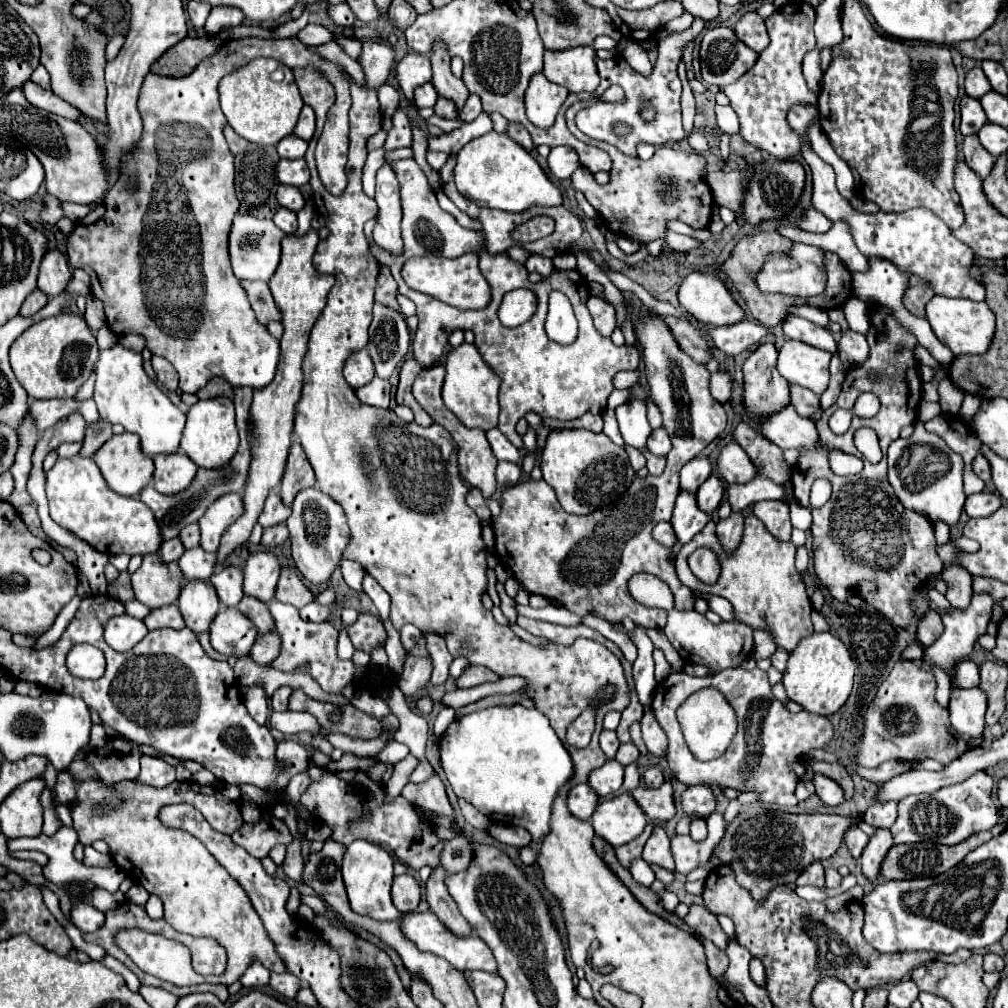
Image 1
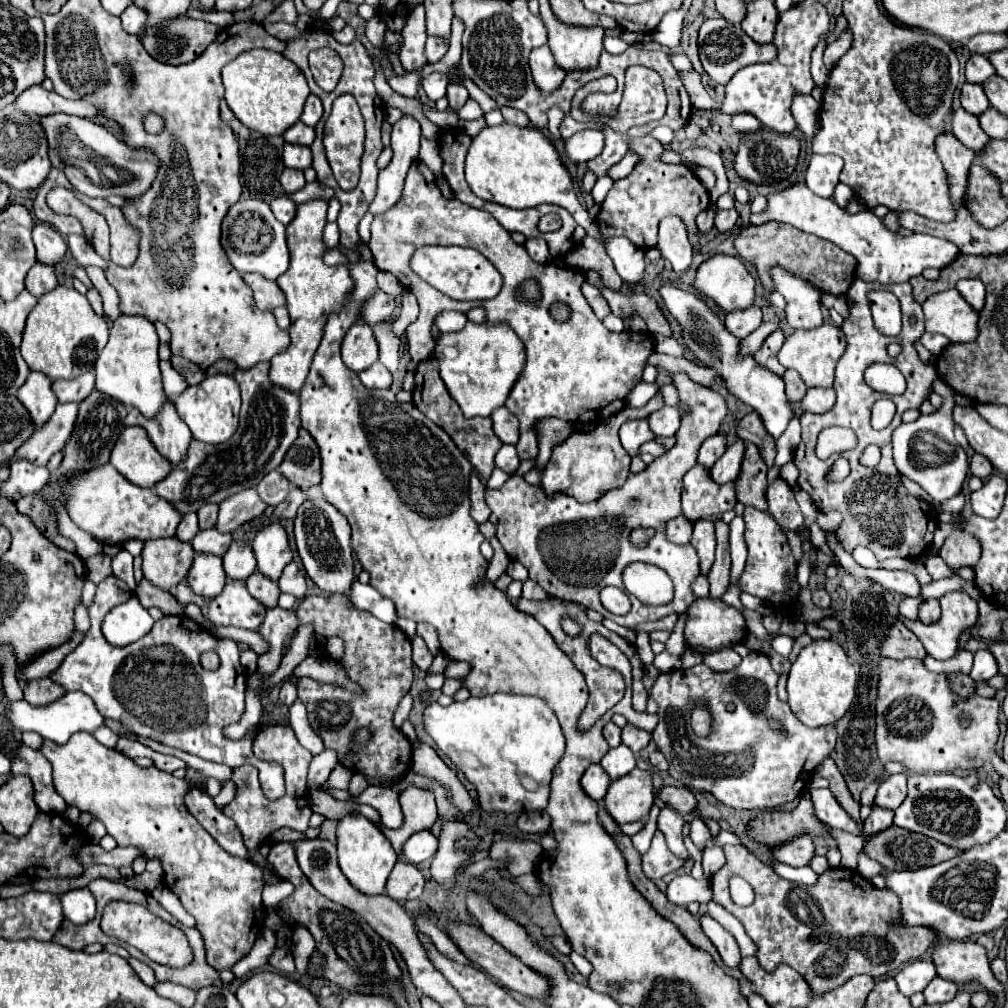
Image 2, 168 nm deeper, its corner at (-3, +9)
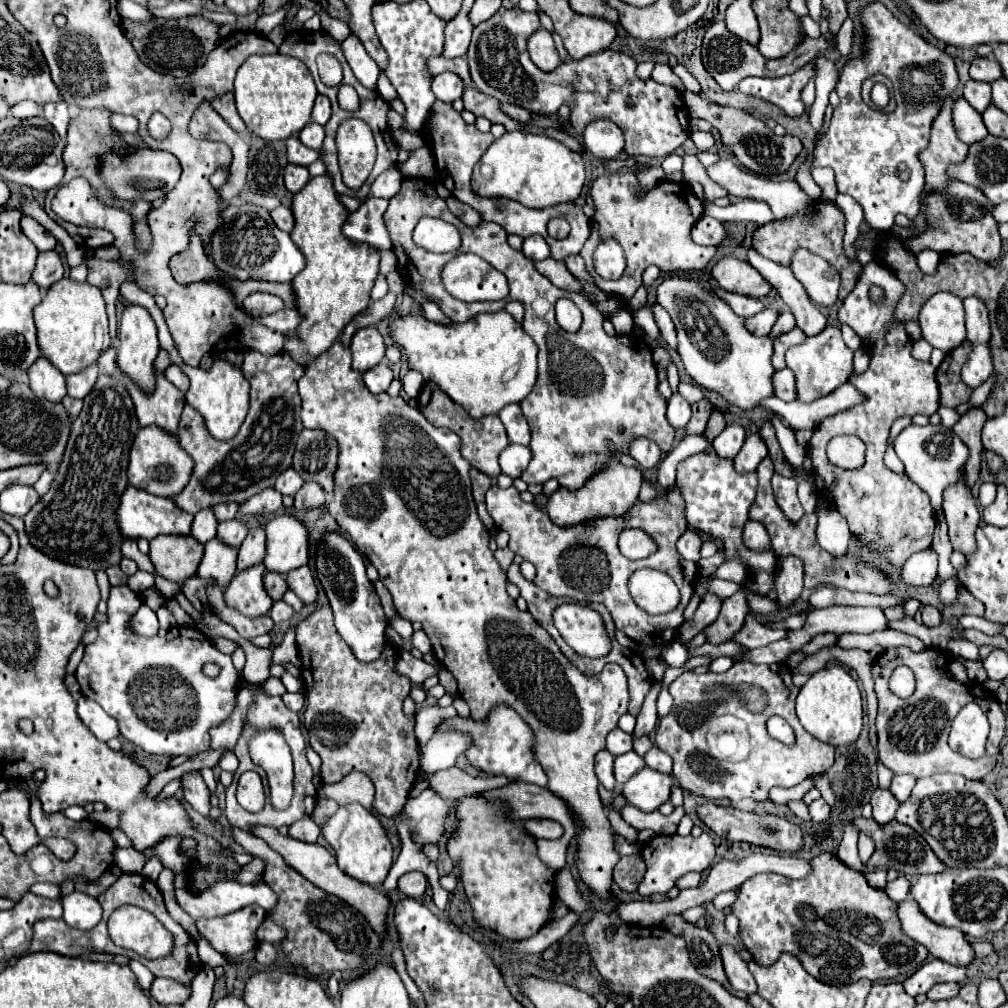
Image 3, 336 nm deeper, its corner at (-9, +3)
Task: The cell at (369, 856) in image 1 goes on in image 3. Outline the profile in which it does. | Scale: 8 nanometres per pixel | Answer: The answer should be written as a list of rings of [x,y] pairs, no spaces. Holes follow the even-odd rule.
[[[362,804],[340,806],[338,812],[326,818],[320,826],[324,840],[336,850],[338,866],[352,878],[370,886],[380,886],[392,866],[392,846],[380,820]]]

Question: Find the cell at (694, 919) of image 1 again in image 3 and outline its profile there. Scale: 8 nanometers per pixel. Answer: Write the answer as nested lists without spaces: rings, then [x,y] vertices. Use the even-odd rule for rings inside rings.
[[[722,946],[720,952],[722,952],[722,962],[724,962],[724,970],[730,986],[746,994],[756,994],[756,982],[752,980],[752,974],[746,962],[740,958],[740,954],[732,946]]]

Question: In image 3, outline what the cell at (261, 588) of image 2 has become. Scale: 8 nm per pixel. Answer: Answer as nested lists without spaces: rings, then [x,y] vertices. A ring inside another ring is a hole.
[[[266,572],[264,574],[264,586],[266,586],[268,594],[272,596],[272,600],[280,600],[282,594],[288,590],[284,576],[278,574],[278,572]]]

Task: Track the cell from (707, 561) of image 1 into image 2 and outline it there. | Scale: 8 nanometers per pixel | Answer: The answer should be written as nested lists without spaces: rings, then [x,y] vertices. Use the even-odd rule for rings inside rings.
[[[684,372],[672,374],[672,384],[678,390],[680,404],[688,406],[688,410],[682,410],[676,444],[666,454],[648,464],[644,472],[632,474],[622,488],[610,490],[596,502],[582,504],[562,492],[546,494],[540,484],[528,484],[524,476],[512,474],[502,488],[486,490],[486,504],[492,510],[490,522],[496,524],[496,538],[512,560],[522,562],[528,568],[532,580],[536,580],[550,596],[574,600],[594,608],[604,618],[610,618],[628,628],[636,628],[646,620],[664,618],[672,612],[682,614],[686,606],[690,606],[690,602],[696,598],[692,592],[692,582],[700,574],[698,554],[694,546],[678,546],[668,542],[664,538],[664,522],[682,514],[682,478],[696,464],[702,442],[718,432],[728,408],[718,392],[696,384]],[[648,526],[656,528],[658,534],[654,534],[646,546],[632,544],[630,532]],[[638,560],[664,568],[672,578],[678,596],[674,596],[674,602],[664,606],[648,606],[638,602],[636,596],[628,596],[632,610],[626,616],[614,616],[600,604],[598,594],[604,586],[618,586],[624,590],[622,572],[630,562]]]

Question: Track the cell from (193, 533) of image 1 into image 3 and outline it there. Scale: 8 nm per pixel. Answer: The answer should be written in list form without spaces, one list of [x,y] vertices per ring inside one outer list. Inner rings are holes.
[[[236,502],[216,504],[216,506],[214,506],[214,512],[216,512],[216,518],[218,518],[220,522],[224,522],[224,520],[232,520],[232,518],[236,516],[236,512],[238,512],[238,504],[236,504]]]

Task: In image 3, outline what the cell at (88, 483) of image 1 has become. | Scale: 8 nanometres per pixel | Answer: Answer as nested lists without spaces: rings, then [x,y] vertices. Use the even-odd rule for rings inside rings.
[[[128,486],[124,490],[124,496],[122,496],[122,502],[118,508],[118,520],[120,520],[120,530],[122,530],[124,538],[152,540],[158,534],[180,534],[180,536],[190,534],[190,526],[192,526],[194,516],[180,510],[174,504],[174,500],[170,500],[170,498],[158,498],[158,496],[152,496],[140,488]]]

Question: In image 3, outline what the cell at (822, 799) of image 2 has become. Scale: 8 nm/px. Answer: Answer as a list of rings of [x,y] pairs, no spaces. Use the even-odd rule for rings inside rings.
[[[818,798],[818,800],[814,800],[814,802],[808,806],[808,812],[810,812],[812,820],[824,822],[824,820],[828,820],[828,816],[830,816],[830,806],[826,804],[824,798]]]

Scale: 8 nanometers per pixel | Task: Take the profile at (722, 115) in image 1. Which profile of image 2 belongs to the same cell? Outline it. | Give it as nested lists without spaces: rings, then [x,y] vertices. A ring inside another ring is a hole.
[[[734,114],[732,128],[736,132],[756,132],[760,128],[760,122],[750,114]]]

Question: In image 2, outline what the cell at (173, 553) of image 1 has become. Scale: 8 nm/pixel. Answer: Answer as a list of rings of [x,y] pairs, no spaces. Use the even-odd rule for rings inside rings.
[[[186,514],[176,528],[176,538],[182,542],[190,542],[198,534],[198,518],[196,514]]]

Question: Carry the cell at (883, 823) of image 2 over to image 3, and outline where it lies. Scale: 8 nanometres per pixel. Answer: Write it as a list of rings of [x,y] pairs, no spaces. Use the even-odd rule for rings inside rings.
[[[876,788],[870,798],[870,804],[874,808],[874,820],[878,824],[888,824],[896,816],[896,810],[900,806],[900,802],[888,788]]]

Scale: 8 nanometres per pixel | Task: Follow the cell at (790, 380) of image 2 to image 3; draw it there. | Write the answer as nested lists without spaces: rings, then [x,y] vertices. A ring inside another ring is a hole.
[[[788,368],[772,374],[772,386],[774,386],[774,396],[778,396],[780,400],[784,402],[796,400],[796,380]]]

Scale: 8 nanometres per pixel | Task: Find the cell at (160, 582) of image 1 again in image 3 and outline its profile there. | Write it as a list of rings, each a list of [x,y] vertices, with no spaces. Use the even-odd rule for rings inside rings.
[[[156,536],[150,540],[150,558],[156,572],[182,582],[196,574],[204,546],[192,536]]]

